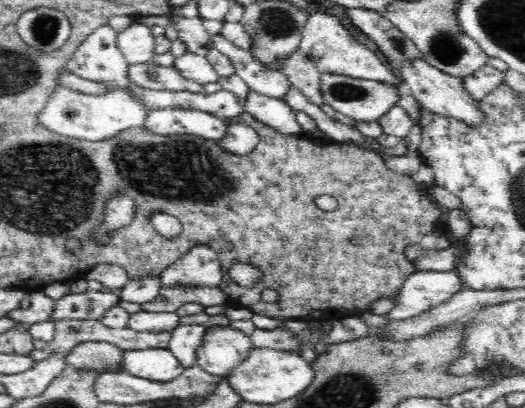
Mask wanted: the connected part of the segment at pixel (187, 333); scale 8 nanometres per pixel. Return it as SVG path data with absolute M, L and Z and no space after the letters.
M178 325L171 332L168 349L184 368L193 367L197 363L197 349L206 333L205 325Z

